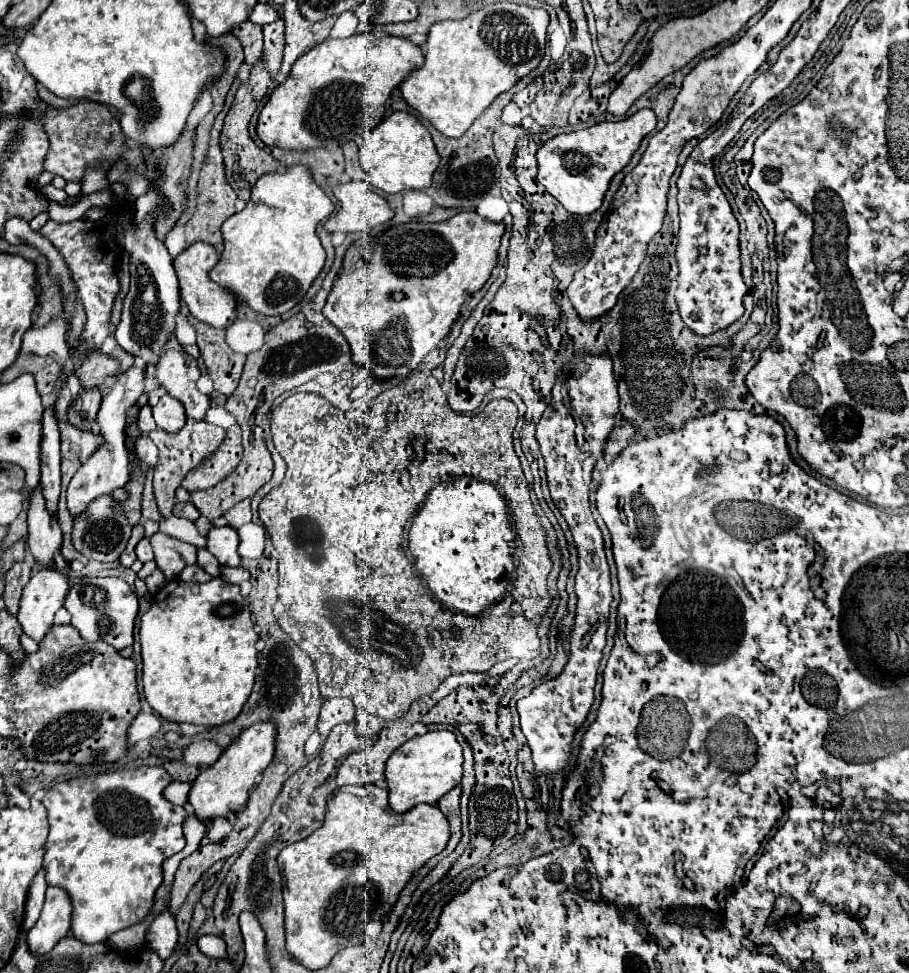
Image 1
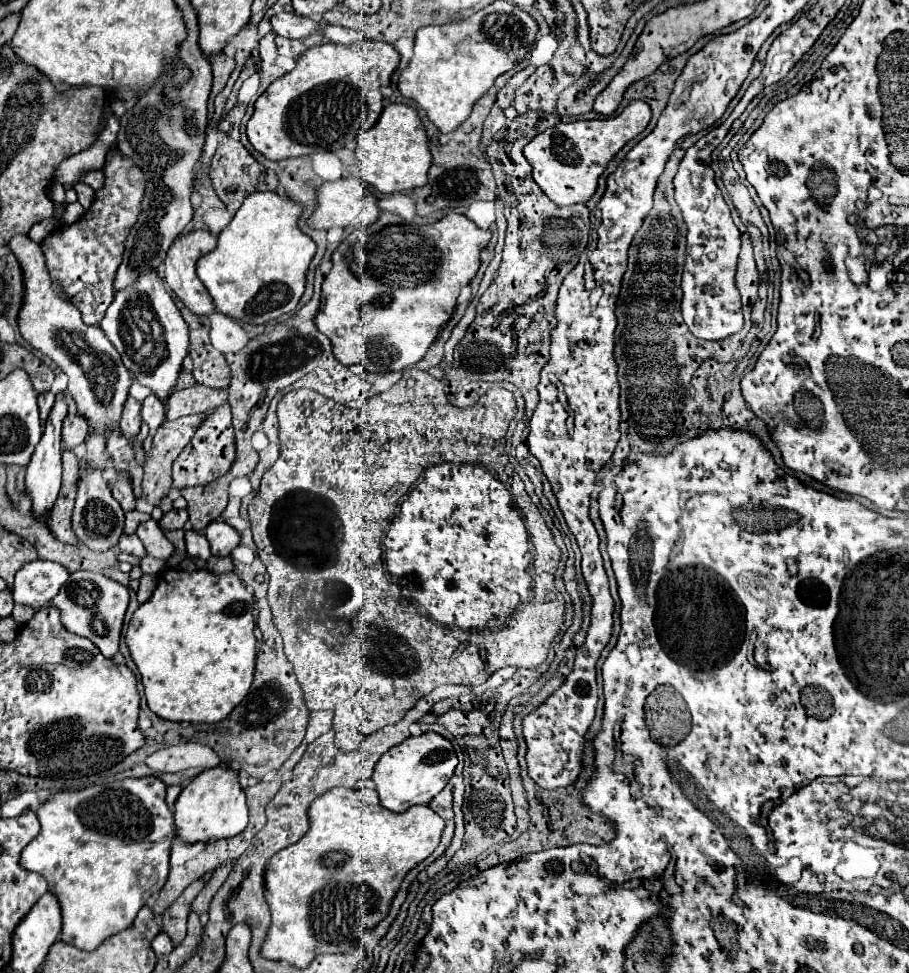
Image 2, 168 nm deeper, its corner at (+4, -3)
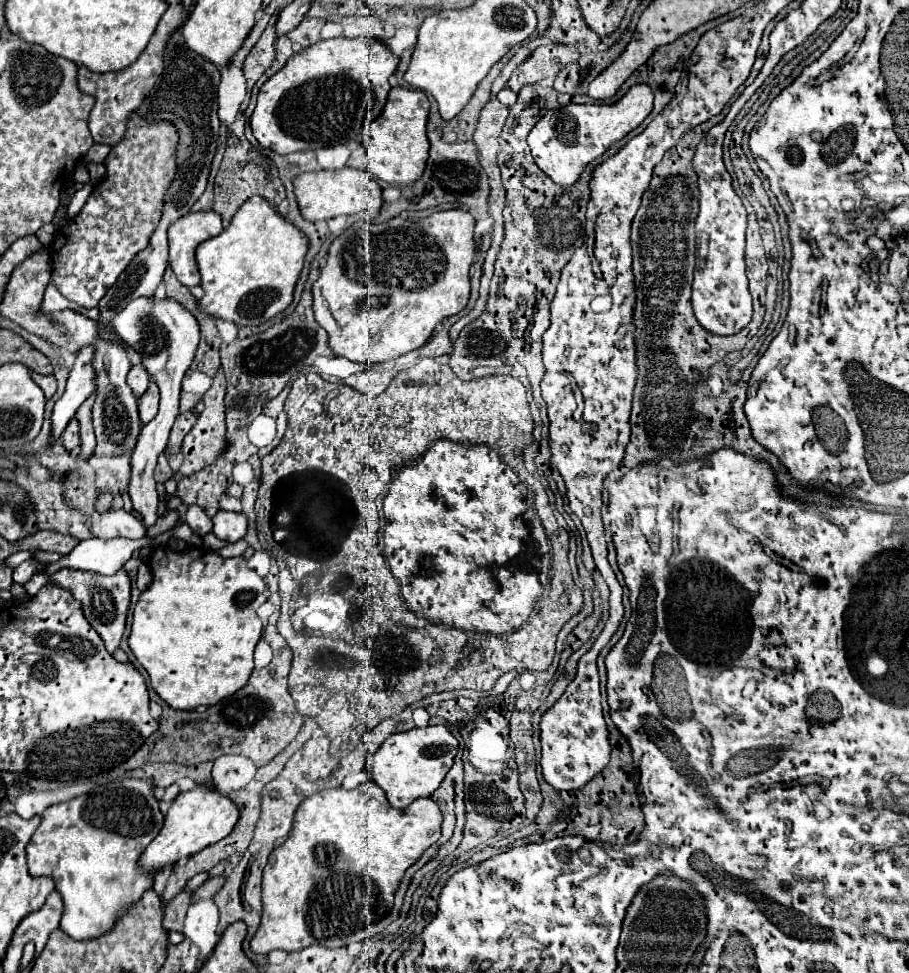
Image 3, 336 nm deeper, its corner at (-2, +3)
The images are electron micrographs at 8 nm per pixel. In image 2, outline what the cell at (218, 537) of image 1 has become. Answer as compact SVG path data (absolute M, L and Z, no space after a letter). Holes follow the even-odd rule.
M213 521L205 529L205 537L207 537L209 545L211 545L211 555L215 555L215 557L227 557L227 555L231 555L231 551L241 541L239 533L231 525L227 525L225 521Z

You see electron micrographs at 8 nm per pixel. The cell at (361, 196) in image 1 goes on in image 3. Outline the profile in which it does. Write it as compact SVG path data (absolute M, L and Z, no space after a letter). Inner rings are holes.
M343 167L337 171L311 171L297 175L293 179L295 197L301 209L301 215L309 221L321 221L331 219L337 215L353 215L359 211L369 211L371 217L375 217L383 205L381 187L377 181L363 169Z

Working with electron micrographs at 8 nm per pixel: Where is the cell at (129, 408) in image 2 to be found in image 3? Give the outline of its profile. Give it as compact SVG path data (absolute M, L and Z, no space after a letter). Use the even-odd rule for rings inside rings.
M137 363L137 365L131 367L131 371L127 375L127 383L133 389L135 397L139 397L139 395L145 393L145 389L149 385L149 377L147 377L147 371L145 371L145 367L141 363Z

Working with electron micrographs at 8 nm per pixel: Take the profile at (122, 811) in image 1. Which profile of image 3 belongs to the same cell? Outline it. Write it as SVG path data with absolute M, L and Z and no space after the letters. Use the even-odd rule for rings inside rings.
M123 779L123 781L117 781L113 785L101 785L97 789L93 789L91 793L87 795L81 795L81 797L75 797L71 801L65 801L65 803L57 803L57 805L51 805L45 809L45 813L41 815L41 825L39 829L33 833L33 839L29 841L27 845L27 867L29 867L29 873L33 877L51 877L55 881L55 889L61 893L61 899L63 899L63 917L61 917L61 929L73 937L73 939L95 939L99 935L103 935L105 931L109 931L113 925L115 925L115 919L119 917L119 911L123 911L125 907L133 905L147 889L151 889L153 885L153 877L147 877L145 873L139 873L137 869L137 859L139 855L145 851L145 847L155 839L155 835L161 831L163 827L163 813L159 811L159 801L153 797L153 783L149 779Z

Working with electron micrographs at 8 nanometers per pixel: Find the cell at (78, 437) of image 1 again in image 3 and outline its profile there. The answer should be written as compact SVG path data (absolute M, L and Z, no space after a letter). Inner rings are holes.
M31 373L31 375L33 375L33 381L43 389L45 397L49 399L49 397L55 393L55 389L57 389L55 375L39 375L39 373Z

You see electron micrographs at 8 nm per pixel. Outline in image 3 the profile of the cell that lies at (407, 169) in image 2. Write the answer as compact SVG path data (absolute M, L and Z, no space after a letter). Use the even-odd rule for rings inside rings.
M401 85L391 87L381 115L373 121L365 121L361 131L361 144L367 149L371 175L389 185L409 185L423 175L429 153L429 139L425 133L427 115L429 101L423 91L405 89Z

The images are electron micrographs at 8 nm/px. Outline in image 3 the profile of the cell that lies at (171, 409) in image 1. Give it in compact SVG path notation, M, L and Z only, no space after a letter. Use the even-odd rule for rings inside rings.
M149 383L149 389L137 399L139 405L139 419L141 423L149 423L155 415L157 415L157 407L159 407L159 389L155 383Z

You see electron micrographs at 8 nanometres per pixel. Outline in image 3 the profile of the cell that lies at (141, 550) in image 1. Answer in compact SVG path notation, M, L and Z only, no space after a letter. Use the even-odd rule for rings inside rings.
M115 507L99 515L95 523L91 523L91 533L95 537L111 539L111 537L127 537L127 539L141 539L145 535L145 527L133 513L125 511L123 507Z

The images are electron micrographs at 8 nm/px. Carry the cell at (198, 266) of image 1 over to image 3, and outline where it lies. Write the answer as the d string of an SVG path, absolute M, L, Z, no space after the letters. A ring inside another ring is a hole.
M213 209L187 213L169 227L169 265L183 285L199 285L201 277L197 271L195 249L199 243L219 235L221 231L221 217Z

